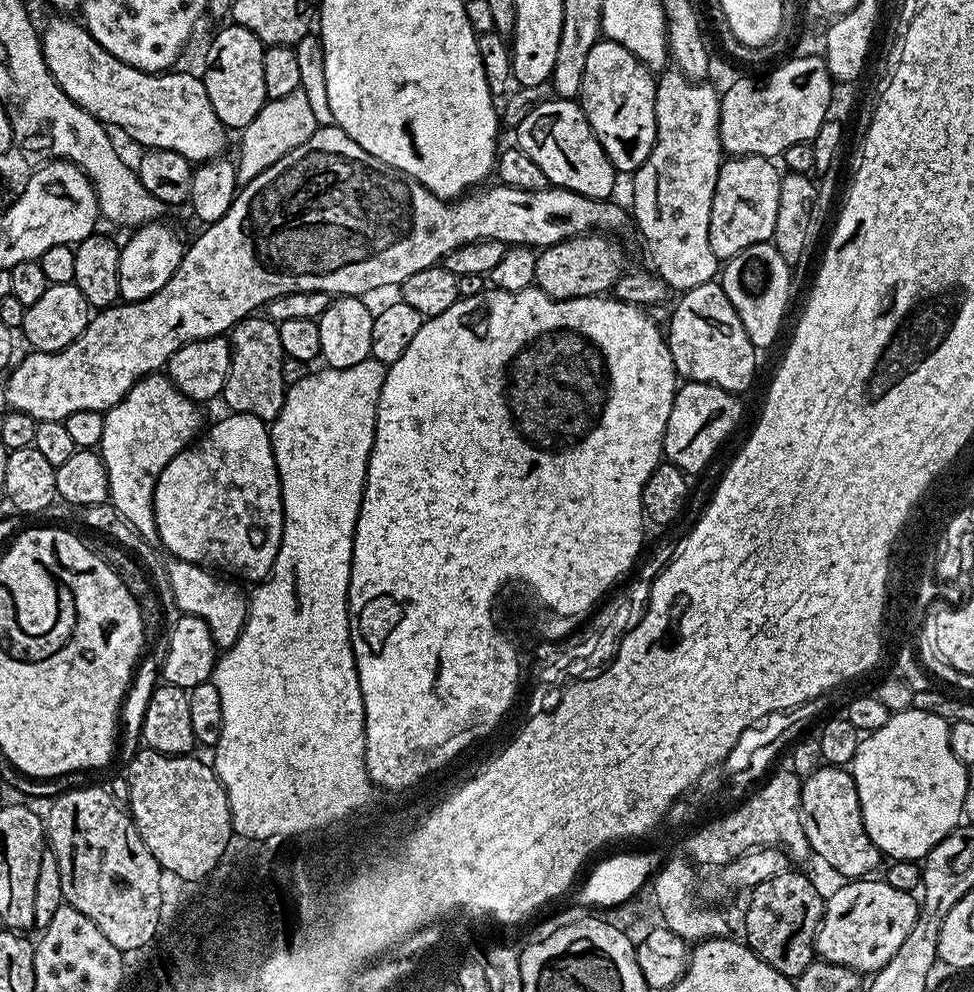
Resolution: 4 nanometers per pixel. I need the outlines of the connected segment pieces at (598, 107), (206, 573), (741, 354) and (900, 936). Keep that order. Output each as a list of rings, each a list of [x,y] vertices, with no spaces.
[[[600,38],[586,57],[578,103],[617,173],[635,173],[656,144],[656,80],[626,46]]]
[[[177,559],[171,563],[168,568],[168,584],[172,587],[172,596],[180,607],[179,611],[202,618],[206,626],[210,626],[217,649],[233,648],[248,617],[249,597],[243,596],[234,585],[227,584],[232,582],[221,578],[215,571],[201,568],[199,564]]]
[[[719,282],[694,286],[679,297],[676,309],[672,312],[672,321],[666,324],[666,339],[677,377],[681,381],[694,384],[713,384],[727,392],[744,394],[756,376],[756,356],[758,350],[750,342],[730,298],[726,298],[724,287]]]
[[[853,879],[825,899],[824,916],[816,934],[817,955],[859,974],[874,974],[894,956],[913,929],[919,916],[919,899],[911,892],[897,890],[885,879]]]

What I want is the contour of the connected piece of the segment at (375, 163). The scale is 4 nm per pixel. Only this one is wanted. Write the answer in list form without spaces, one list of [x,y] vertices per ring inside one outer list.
[[[335,126],[317,127],[316,133],[306,142],[302,142],[302,146],[298,146],[294,150],[290,150],[290,154],[278,158],[278,162],[274,162],[274,166],[262,170],[262,174],[255,176],[249,184],[243,185],[237,191],[230,210],[226,210],[226,214],[222,218],[218,218],[218,222],[207,225],[203,229],[204,233],[193,244],[189,243],[185,247],[180,269],[172,275],[170,282],[166,282],[166,286],[162,286],[162,290],[158,290],[153,296],[147,296],[145,300],[120,302],[111,308],[97,311],[89,319],[87,330],[74,343],[63,348],[61,352],[29,351],[27,353],[29,356],[20,365],[18,365],[19,363],[15,365],[17,368],[8,380],[9,405],[7,407],[18,412],[25,412],[37,422],[41,420],[65,420],[67,416],[78,410],[94,410],[105,413],[116,405],[140,380],[163,369],[177,350],[185,348],[187,344],[192,344],[195,340],[208,340],[211,336],[224,336],[231,333],[240,321],[247,320],[249,316],[257,310],[263,309],[271,300],[279,296],[289,296],[295,292],[326,292],[335,294],[337,297],[355,296],[360,298],[365,295],[363,292],[376,292],[379,288],[390,287],[391,284],[399,286],[406,278],[410,278],[410,274],[418,274],[418,270],[435,268],[445,256],[454,250],[479,240],[497,240],[505,246],[531,246],[533,249],[543,250],[549,248],[551,244],[570,240],[575,236],[591,233],[593,230],[600,234],[616,234],[612,232],[618,231],[624,223],[629,223],[630,220],[629,213],[625,209],[623,212],[618,205],[612,204],[611,199],[586,198],[582,194],[574,194],[565,188],[549,186],[540,192],[527,192],[526,190],[514,190],[503,186],[488,187],[484,186],[479,190],[469,191],[451,202],[439,200],[433,192],[423,188],[418,181],[412,180],[403,172],[397,172],[396,169],[391,168],[389,164],[384,164],[378,158],[366,154],[366,150],[362,150],[362,146],[358,146],[358,142],[354,142],[354,138],[347,136],[342,129]]]

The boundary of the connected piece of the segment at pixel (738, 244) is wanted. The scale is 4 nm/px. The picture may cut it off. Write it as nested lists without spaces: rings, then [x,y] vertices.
[[[733,156],[720,166],[718,182],[714,186],[714,202],[710,206],[710,246],[717,260],[727,262],[731,256],[746,250],[746,246],[771,241],[774,222],[778,222],[778,194],[780,193],[781,169],[775,168],[766,156]]]

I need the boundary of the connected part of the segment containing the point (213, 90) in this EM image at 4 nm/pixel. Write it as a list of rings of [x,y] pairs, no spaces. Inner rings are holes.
[[[229,23],[227,27],[213,38],[208,48],[208,65],[202,71],[202,79],[210,106],[214,106],[214,114],[218,114],[225,129],[243,130],[268,100],[266,82],[262,79],[262,58],[266,46],[240,24]]]

